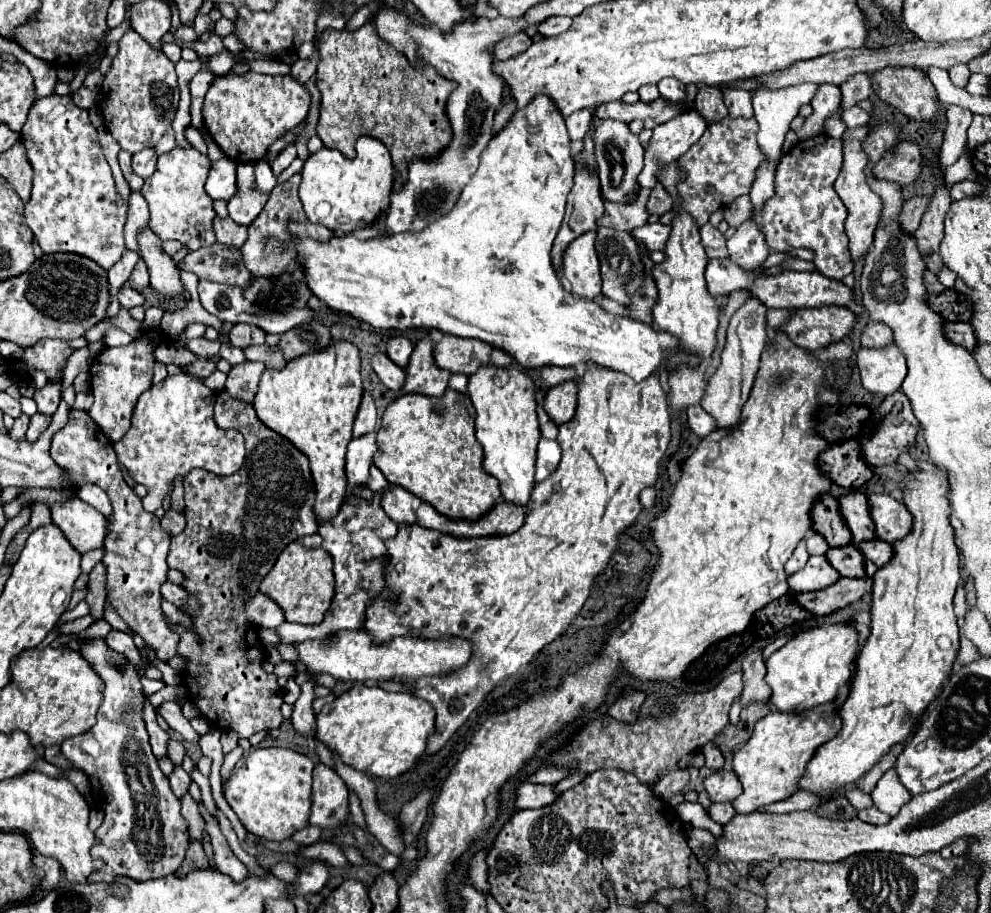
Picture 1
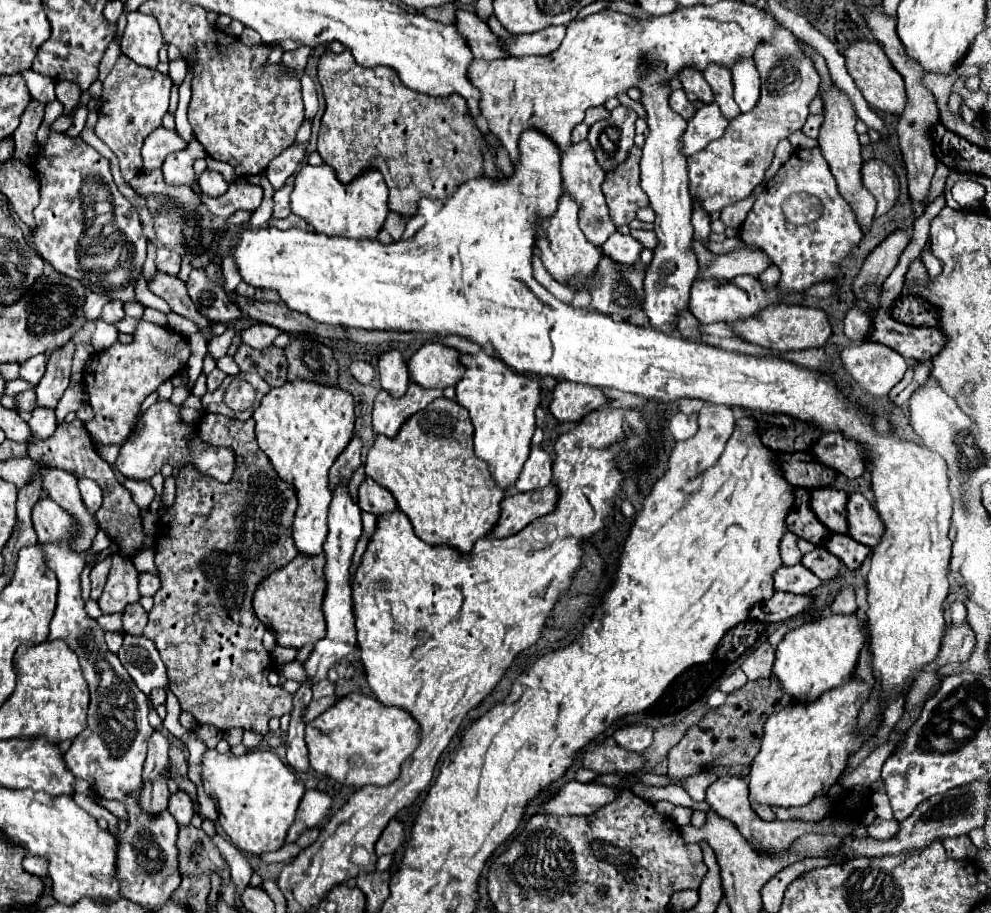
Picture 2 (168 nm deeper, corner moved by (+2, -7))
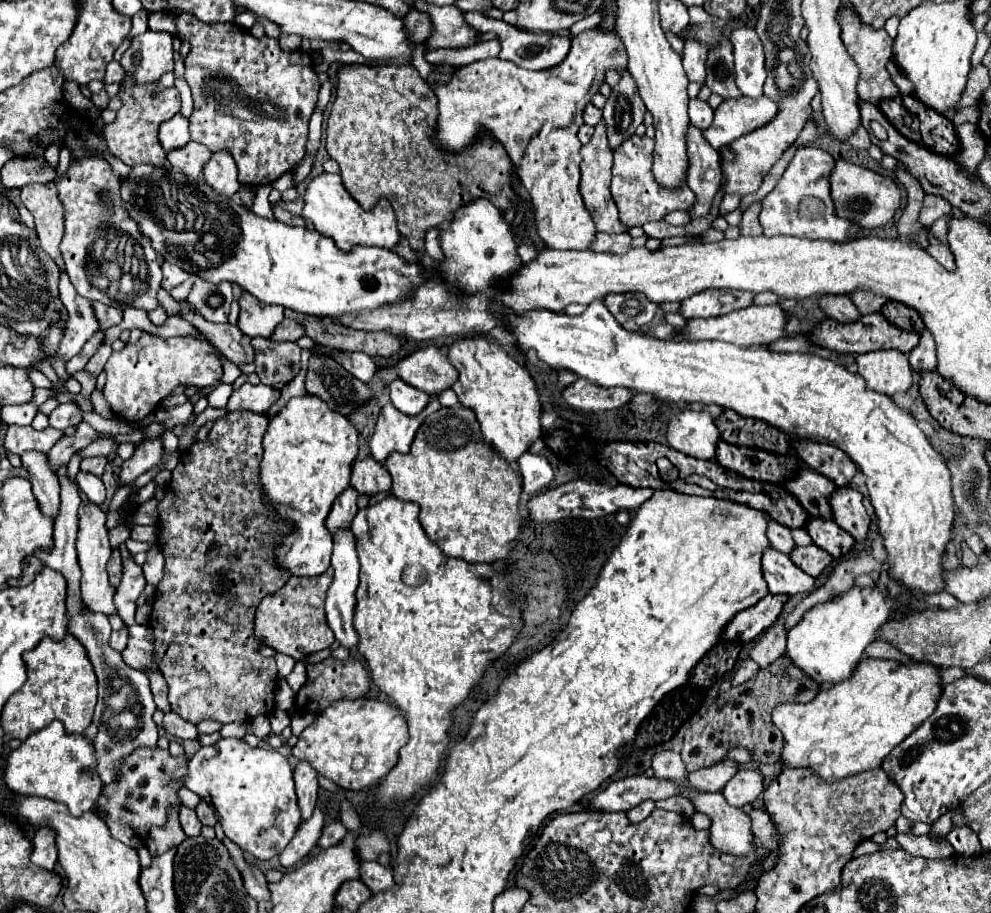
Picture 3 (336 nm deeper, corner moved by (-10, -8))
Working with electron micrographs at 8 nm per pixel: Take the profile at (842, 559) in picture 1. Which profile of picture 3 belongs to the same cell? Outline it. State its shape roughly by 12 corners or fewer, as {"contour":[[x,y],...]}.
{"contour":[[796,546],[790,558],[820,576],[834,560],[818,546]]}

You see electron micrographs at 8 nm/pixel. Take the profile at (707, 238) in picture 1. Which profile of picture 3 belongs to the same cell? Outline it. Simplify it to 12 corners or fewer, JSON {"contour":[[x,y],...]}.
{"contour":[[690,126],[690,218],[710,216],[720,154]]}

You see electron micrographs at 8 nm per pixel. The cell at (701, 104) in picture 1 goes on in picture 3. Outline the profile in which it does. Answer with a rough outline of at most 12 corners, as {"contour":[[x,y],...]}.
{"contour":[[684,46],[684,70],[690,82],[706,82],[706,46]]}

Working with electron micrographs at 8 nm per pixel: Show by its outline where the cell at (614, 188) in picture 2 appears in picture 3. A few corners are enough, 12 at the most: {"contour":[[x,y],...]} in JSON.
{"contour":[[654,140],[614,152],[612,198],[628,228],[690,210],[694,192],[666,194],[650,174]]}

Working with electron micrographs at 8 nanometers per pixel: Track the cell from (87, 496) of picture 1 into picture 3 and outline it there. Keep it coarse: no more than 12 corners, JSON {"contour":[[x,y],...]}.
{"contour":[[78,472],[76,484],[90,502],[104,504],[106,486],[94,474]]}

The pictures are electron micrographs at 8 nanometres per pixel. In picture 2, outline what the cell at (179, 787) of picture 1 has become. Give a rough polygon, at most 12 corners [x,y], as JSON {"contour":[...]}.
{"contour":[[184,791],[170,795],[168,811],[180,827],[194,817],[192,801]]}

